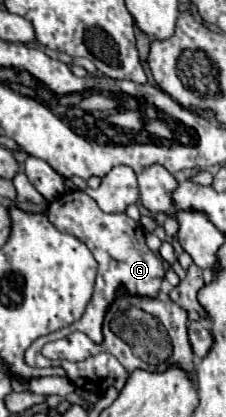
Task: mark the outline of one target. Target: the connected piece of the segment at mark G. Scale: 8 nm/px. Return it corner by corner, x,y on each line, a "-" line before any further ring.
65,192
65,194
61,194
55,202
49,204
47,216
49,216
51,224
57,230
79,238
91,250
91,254
95,256
99,266
97,266
97,278
95,278
95,286
93,286
93,296
91,296
85,312
83,312
83,316
77,322
73,322
73,324
69,324
69,326
65,326
65,328
61,328
61,330
57,330
53,334
37,338
29,346
29,350
25,352
25,362
29,366
35,366
35,368
55,366
53,360
47,360
41,354
41,348
43,348
43,344
47,344
51,340
57,340
57,338
63,338
73,330
83,330
91,340
95,340
99,344
103,340
103,334
101,334
103,316
107,312
107,306
113,302
117,290
123,286
131,294
157,296
159,288
161,288
161,278
165,276
165,268
163,268
161,258
155,252
151,252
147,248
147,244
145,244
145,230
141,228
141,224
131,220
123,212
117,212
117,214
101,212
101,208
97,208
97,202
91,196
87,196
85,192

